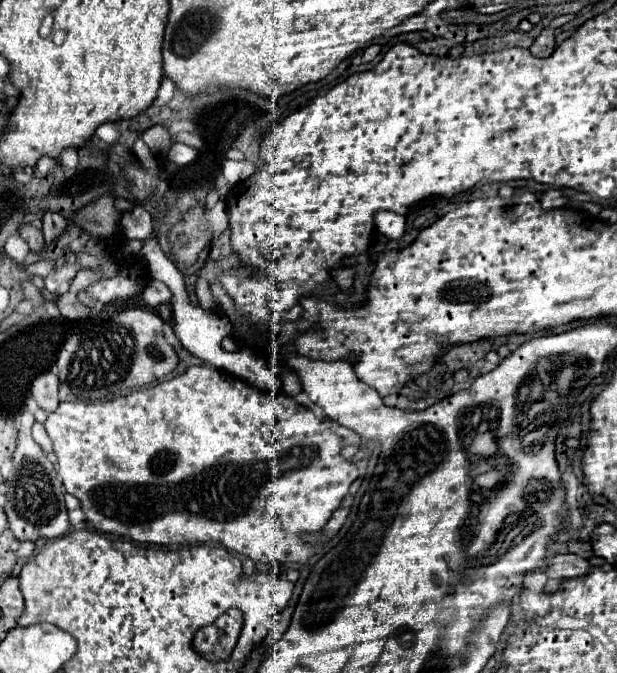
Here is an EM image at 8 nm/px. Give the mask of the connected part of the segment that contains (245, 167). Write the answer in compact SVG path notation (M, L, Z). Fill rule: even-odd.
M223 160L223 174L225 178L235 184L241 180L247 180L255 172L255 166L251 162L235 162L235 160Z

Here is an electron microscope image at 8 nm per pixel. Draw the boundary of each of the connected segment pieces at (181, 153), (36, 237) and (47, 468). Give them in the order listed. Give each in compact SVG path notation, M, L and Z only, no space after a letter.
M175 142L175 144L171 144L167 156L169 156L169 160L171 160L173 164L177 164L177 166L187 166L187 164L191 164L191 162L195 160L197 150L191 148L191 146L185 146L185 144Z
M21 224L21 228L19 228L19 236L21 238L25 238L27 240L27 244L29 244L29 248L31 250L35 250L35 252L39 252L41 248L43 248L43 234L41 234L41 230L37 230L33 224Z
M27 418L29 422L25 422L21 426L19 432L19 444L17 450L13 454L13 474L7 480L7 502L5 502L5 514L9 518L9 528L13 530L17 540L53 540L59 538L63 534L69 532L71 524L67 518L67 510L65 510L65 502L63 502L63 494L65 488L57 476L55 466L45 458L43 450L35 444L35 440L31 438L31 424L33 418Z

